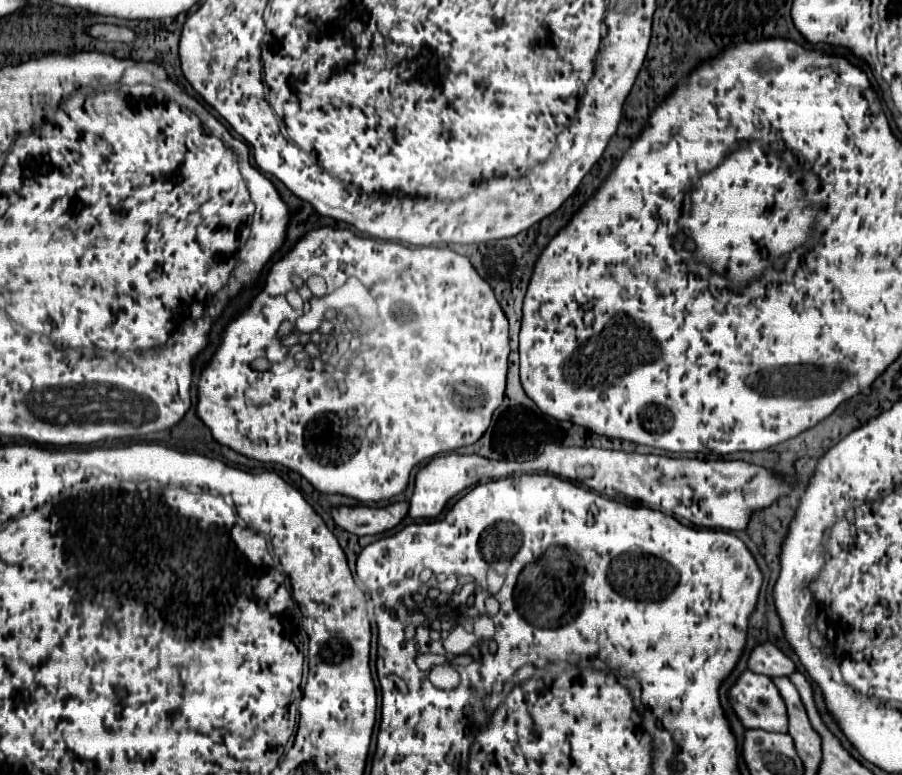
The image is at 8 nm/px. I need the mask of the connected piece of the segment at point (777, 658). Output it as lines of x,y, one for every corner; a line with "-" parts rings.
772,643
758,645
750,655
748,667
750,671
762,673
768,677
790,677
792,673
796,673
794,661

